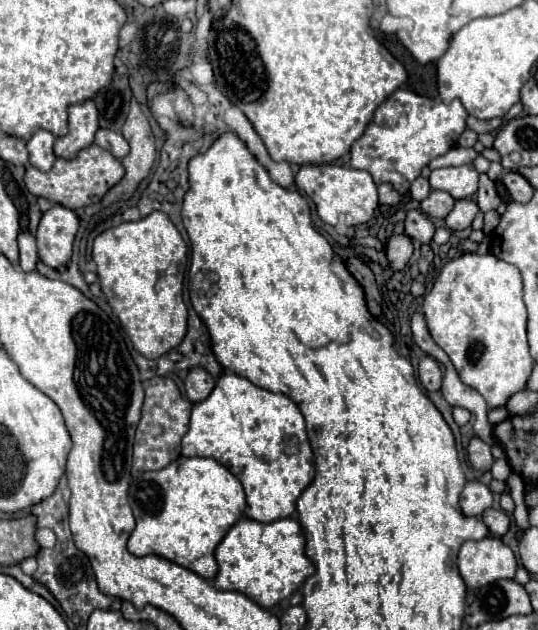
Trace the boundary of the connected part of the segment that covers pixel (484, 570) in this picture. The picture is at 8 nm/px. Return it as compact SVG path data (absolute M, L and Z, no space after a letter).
M485 537L461 545L459 575L469 589L479 589L499 579L513 579L515 571L515 553L497 537Z

